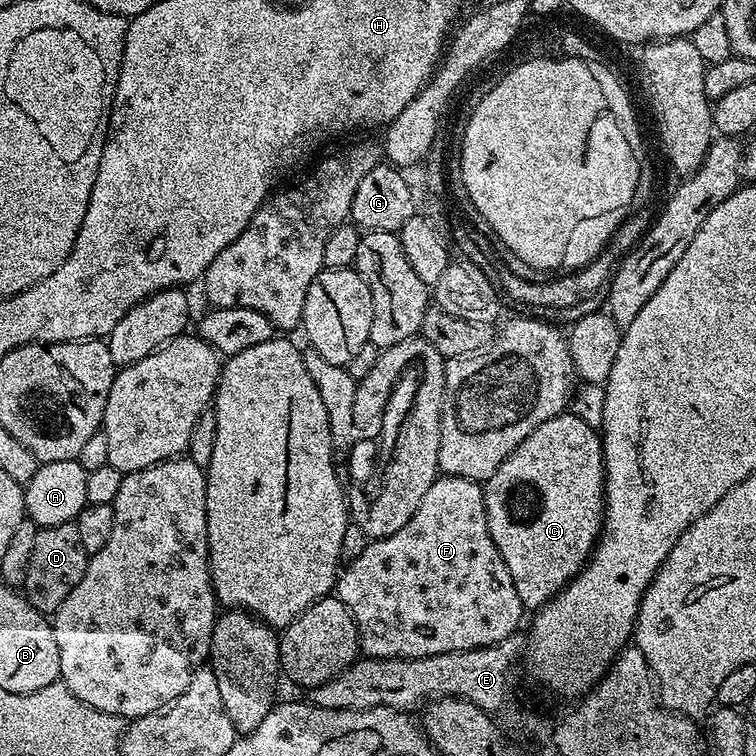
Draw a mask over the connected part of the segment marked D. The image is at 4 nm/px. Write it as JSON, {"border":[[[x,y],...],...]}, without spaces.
{"border":[[[74,523],[41,527],[34,538],[34,554],[30,554],[30,570],[26,570],[23,595],[37,610],[45,614],[55,614],[58,606],[66,602],[66,594],[82,582],[90,554],[82,546],[78,526]]]}

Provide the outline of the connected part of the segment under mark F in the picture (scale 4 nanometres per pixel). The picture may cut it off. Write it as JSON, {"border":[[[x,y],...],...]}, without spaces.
{"border":[[[441,475],[437,478],[430,486],[430,490],[426,490],[418,510],[414,510],[414,518],[410,518],[410,522],[406,522],[406,526],[402,526],[398,534],[390,534],[381,540],[369,542],[366,550],[362,550],[362,555],[347,561],[346,567],[339,573],[334,592],[354,618],[360,635],[360,652],[373,660],[413,660],[447,652],[469,652],[475,648],[489,648],[492,644],[500,644],[506,637],[513,635],[520,624],[520,615],[525,615],[526,612],[518,598],[518,590],[514,590],[510,570],[506,570],[506,562],[502,562],[502,554],[498,554],[498,546],[494,546],[494,538],[490,538],[483,487],[477,481],[467,480],[461,476]]]}

